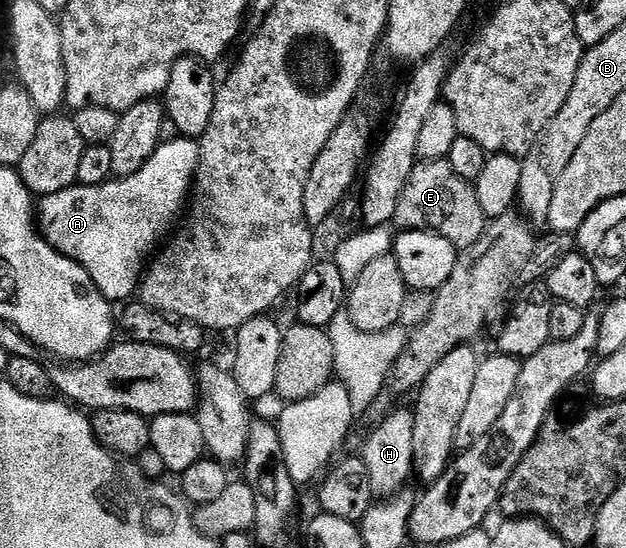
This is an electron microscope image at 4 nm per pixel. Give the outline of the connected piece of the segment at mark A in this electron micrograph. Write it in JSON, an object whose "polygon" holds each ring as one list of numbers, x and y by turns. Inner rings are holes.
{"polygon":[[191,137,167,142,160,142,137,173,112,178,99,187,74,185,38,200,38,234,50,247,81,265,108,301,127,301,136,294,149,256,188,202,199,169,198,142]]}

